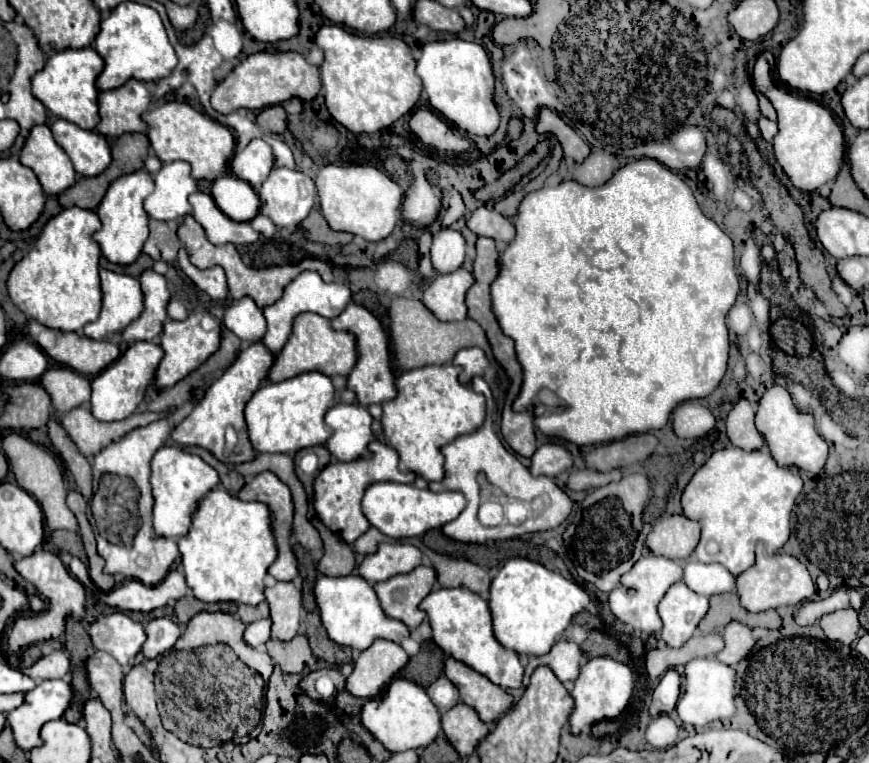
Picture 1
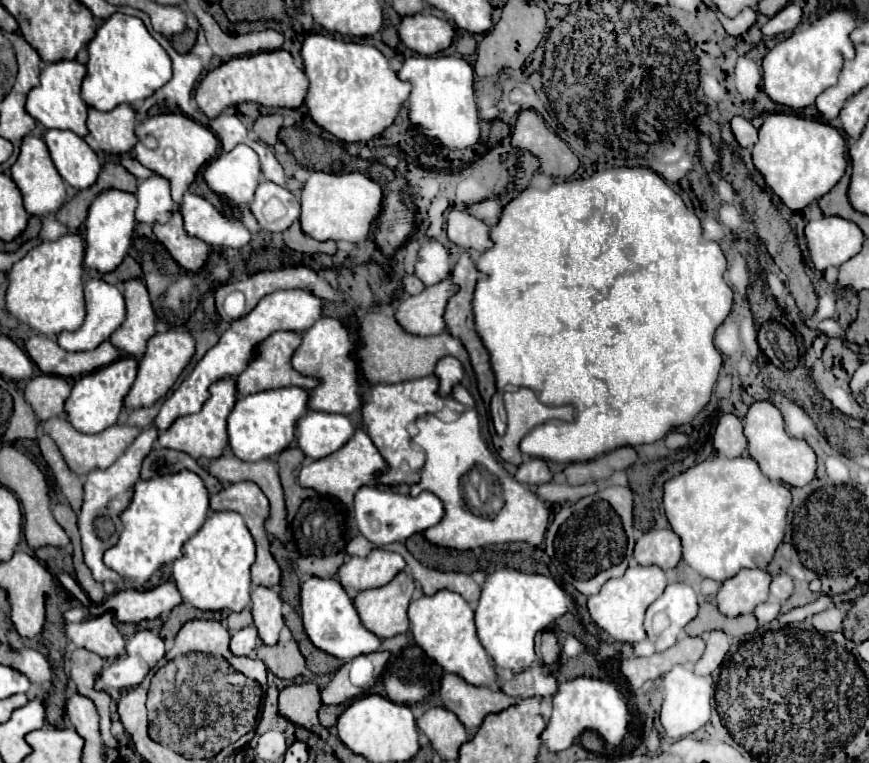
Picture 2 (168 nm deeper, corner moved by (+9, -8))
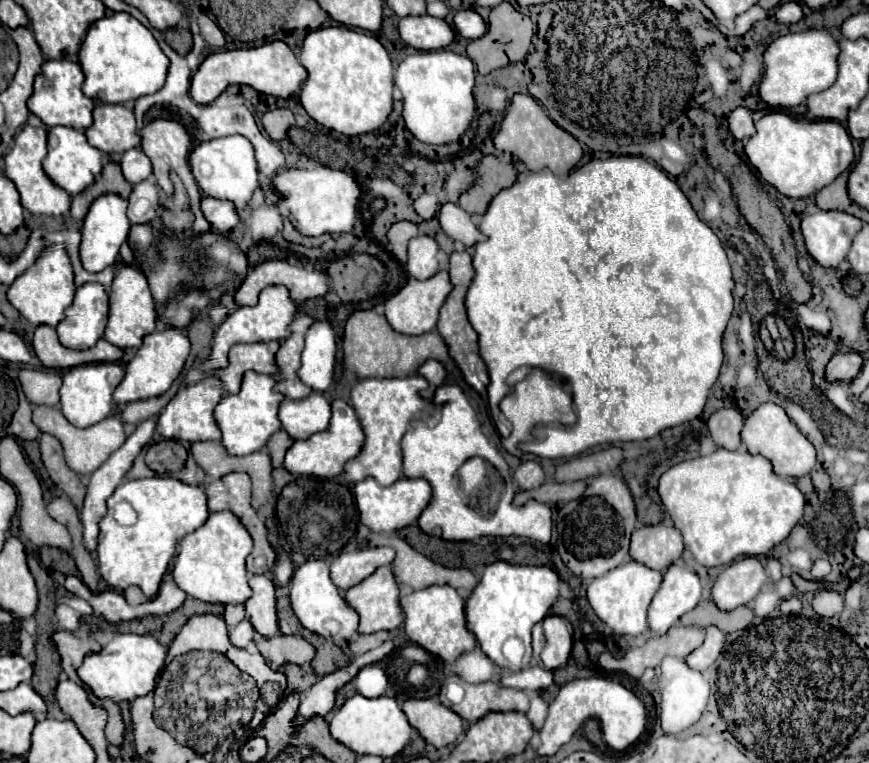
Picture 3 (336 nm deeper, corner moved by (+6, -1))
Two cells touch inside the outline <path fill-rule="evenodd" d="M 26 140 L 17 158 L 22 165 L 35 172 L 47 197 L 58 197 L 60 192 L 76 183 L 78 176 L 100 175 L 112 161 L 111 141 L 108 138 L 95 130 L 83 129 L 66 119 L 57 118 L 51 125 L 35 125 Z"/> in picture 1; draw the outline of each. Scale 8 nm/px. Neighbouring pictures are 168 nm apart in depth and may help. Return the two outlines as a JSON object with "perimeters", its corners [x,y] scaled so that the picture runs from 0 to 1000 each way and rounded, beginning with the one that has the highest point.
{"perimeters":[[[[69,155],[56,165],[63,186],[79,204],[89,231],[108,232],[127,216],[128,185],[120,177]]],[[[54,161],[36,168],[30,183],[20,207],[40,225],[54,258],[67,258],[87,240],[86,220],[77,201],[63,186]]]]}

